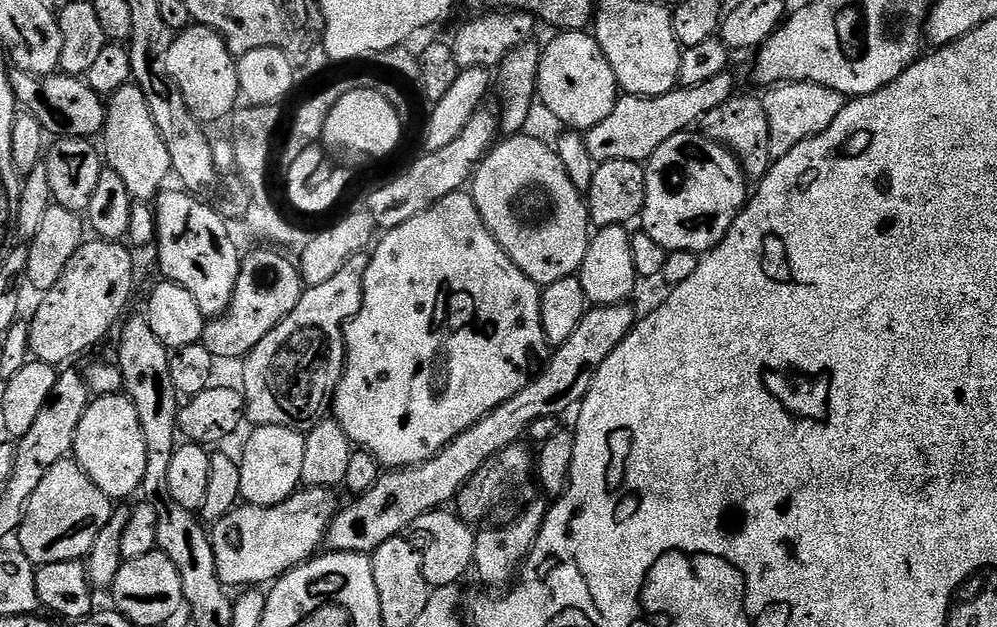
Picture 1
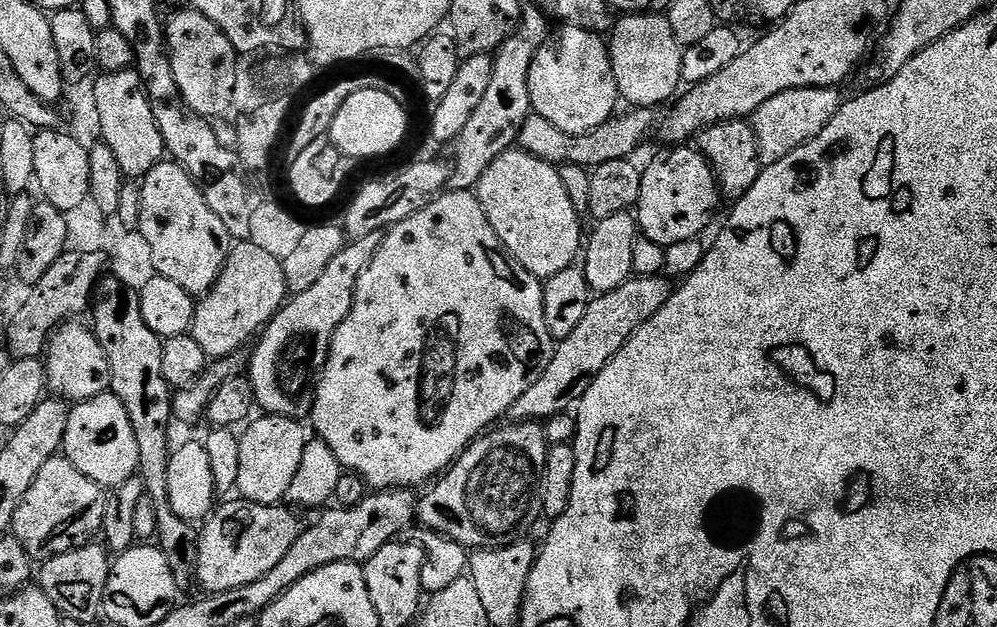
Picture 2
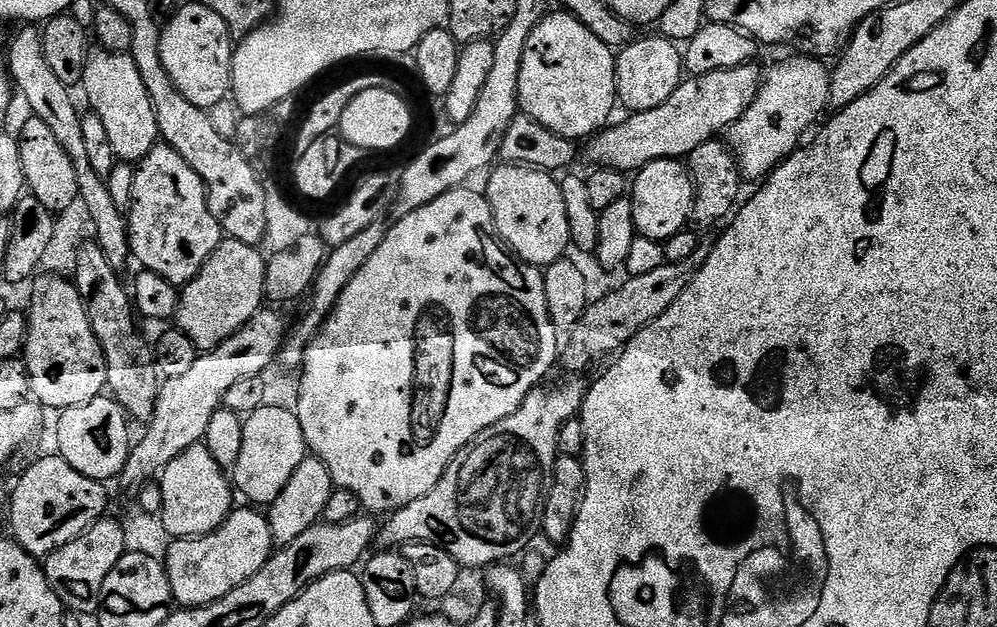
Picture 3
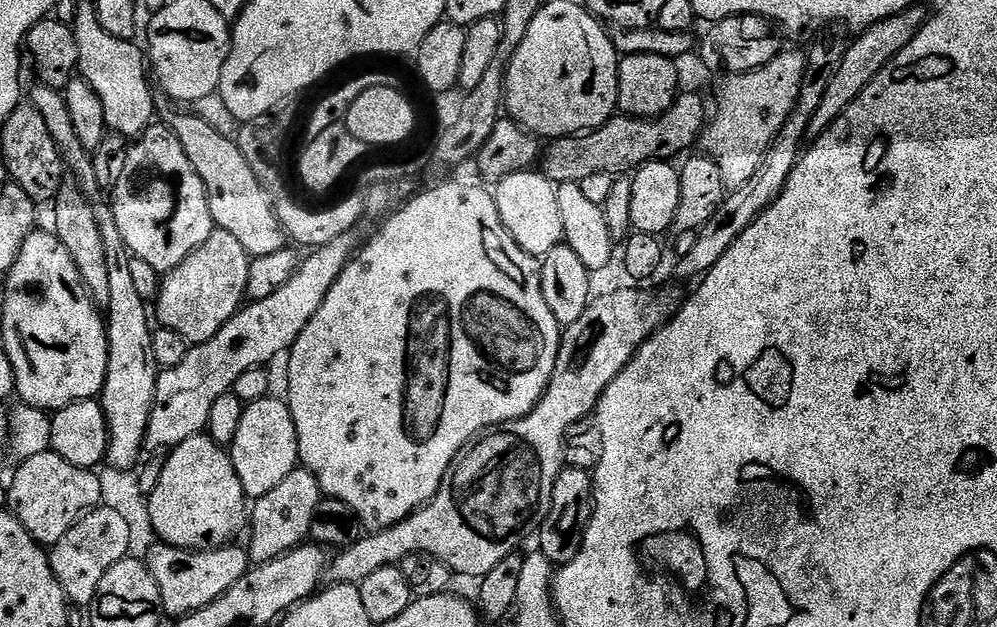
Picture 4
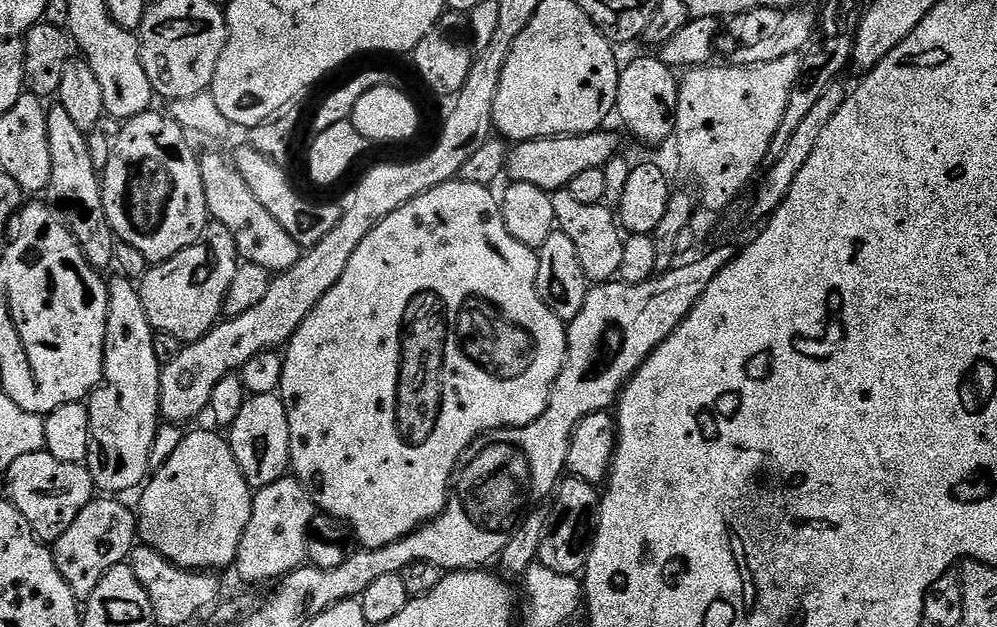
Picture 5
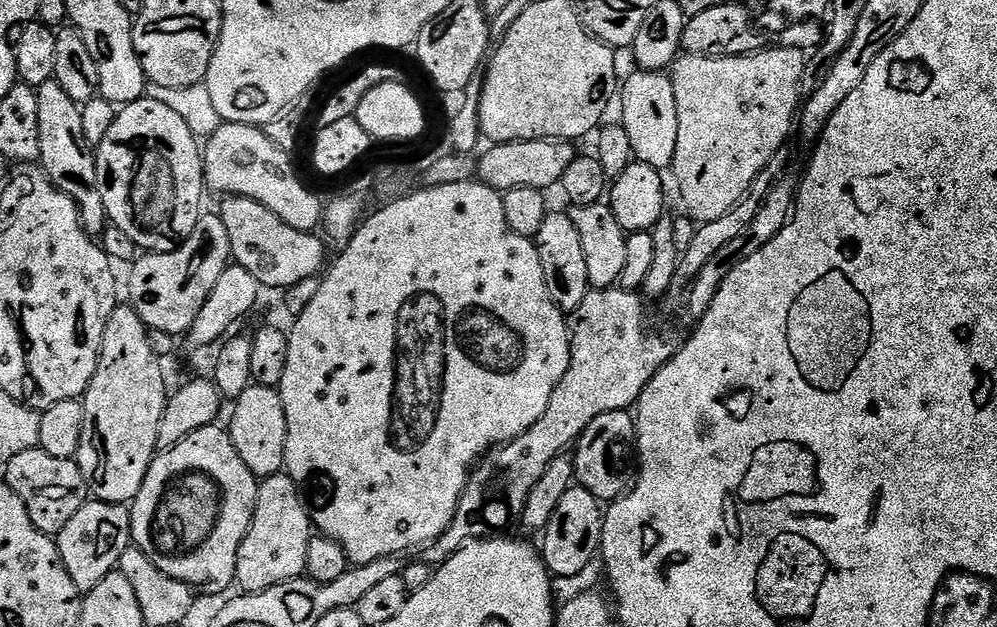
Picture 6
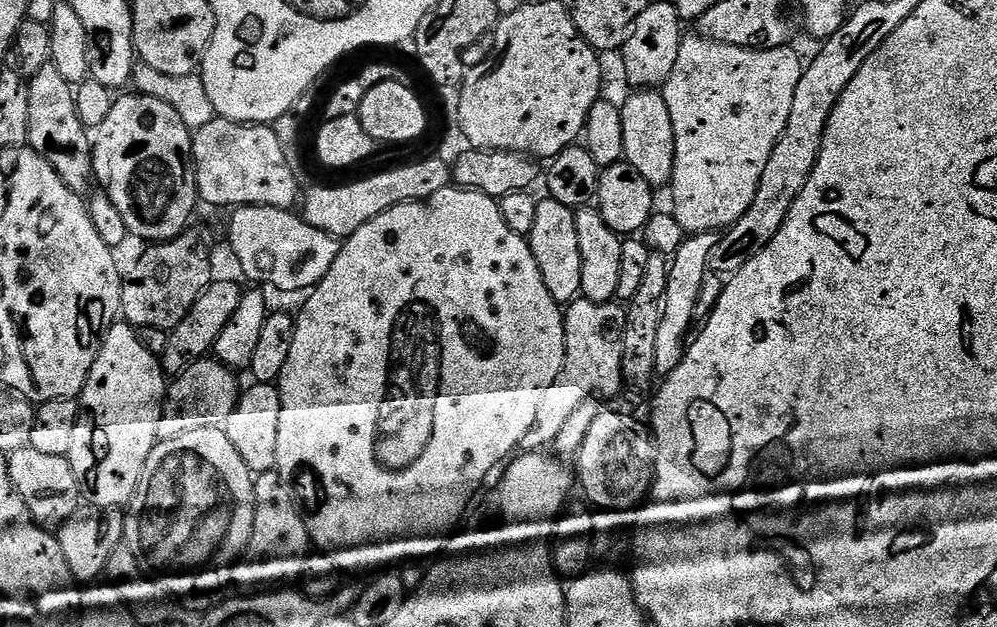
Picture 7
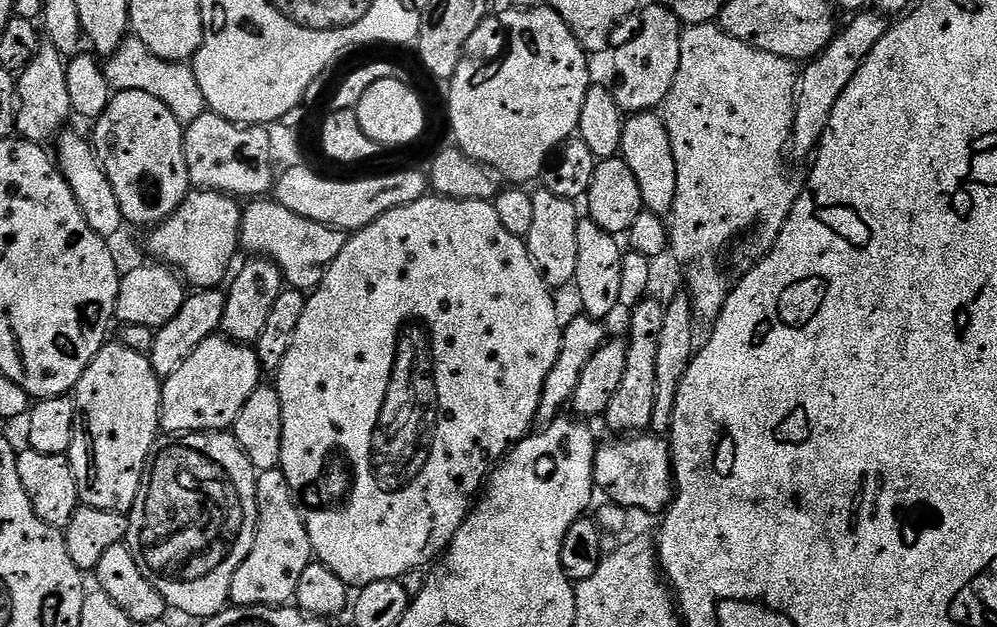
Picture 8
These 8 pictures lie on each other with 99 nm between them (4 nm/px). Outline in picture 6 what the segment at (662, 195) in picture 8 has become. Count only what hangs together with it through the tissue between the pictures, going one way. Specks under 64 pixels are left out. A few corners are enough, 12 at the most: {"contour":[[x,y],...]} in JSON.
{"contour":[[633,71],[618,92],[633,157],[671,169],[672,77]]}

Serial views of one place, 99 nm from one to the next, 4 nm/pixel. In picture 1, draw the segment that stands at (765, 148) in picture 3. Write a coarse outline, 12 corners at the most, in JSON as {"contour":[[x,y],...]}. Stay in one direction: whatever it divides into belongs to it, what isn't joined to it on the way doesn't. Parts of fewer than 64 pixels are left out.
{"contour":[[778,84],[762,99],[770,154],[822,134],[844,109],[838,90]]}

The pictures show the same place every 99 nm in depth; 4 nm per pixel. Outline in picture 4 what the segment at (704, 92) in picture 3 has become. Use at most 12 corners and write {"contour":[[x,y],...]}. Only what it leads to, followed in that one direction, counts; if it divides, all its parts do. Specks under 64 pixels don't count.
{"contour":[[704,100],[617,114],[543,149],[553,184],[628,174],[701,139]]}

